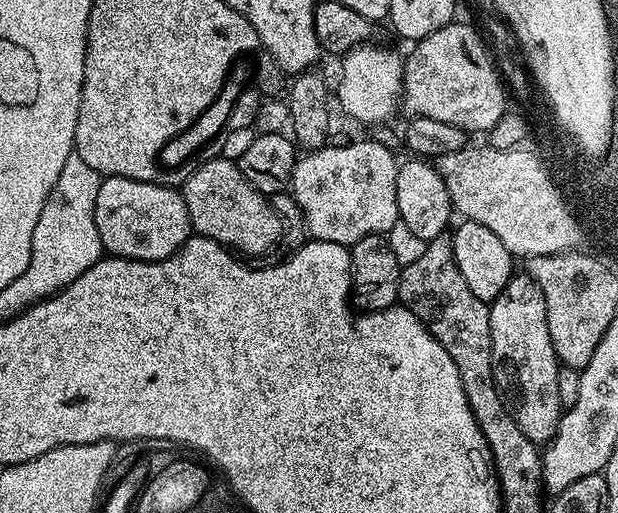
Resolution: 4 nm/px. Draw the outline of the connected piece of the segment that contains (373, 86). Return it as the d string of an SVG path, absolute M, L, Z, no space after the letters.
M366 42L345 53L340 61L341 74L339 86L335 88L335 96L344 112L363 124L379 124L389 119L399 108L404 92L404 59L401 54L375 46L376 43Z

